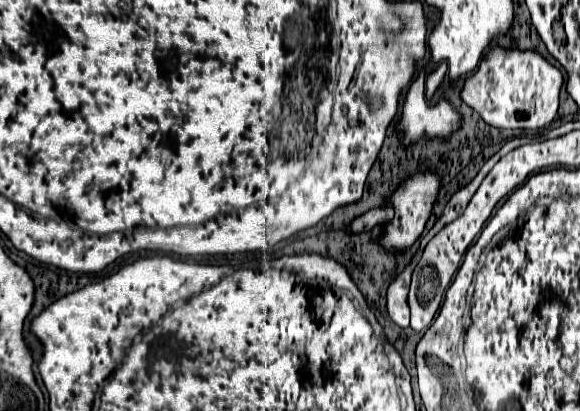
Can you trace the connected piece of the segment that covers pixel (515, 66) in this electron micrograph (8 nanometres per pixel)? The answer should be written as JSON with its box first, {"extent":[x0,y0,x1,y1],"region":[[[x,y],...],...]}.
{"extent":[461,47,561,130],"region":[[[497,47],[483,59],[481,75],[467,77],[461,99],[493,127],[539,130],[557,115],[561,85],[561,71],[547,63],[537,51],[505,51]]]}

